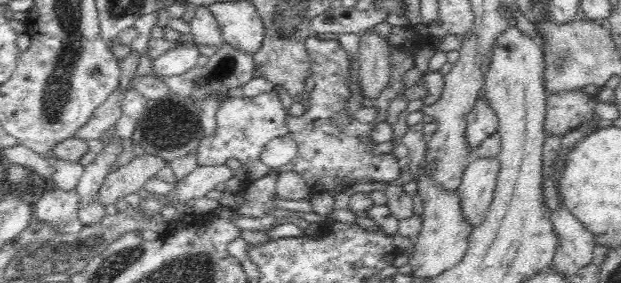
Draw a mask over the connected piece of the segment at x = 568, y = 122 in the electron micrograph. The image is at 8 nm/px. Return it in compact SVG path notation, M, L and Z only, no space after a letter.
M583 88L552 93L547 99L546 134L563 137L596 117L597 103Z

